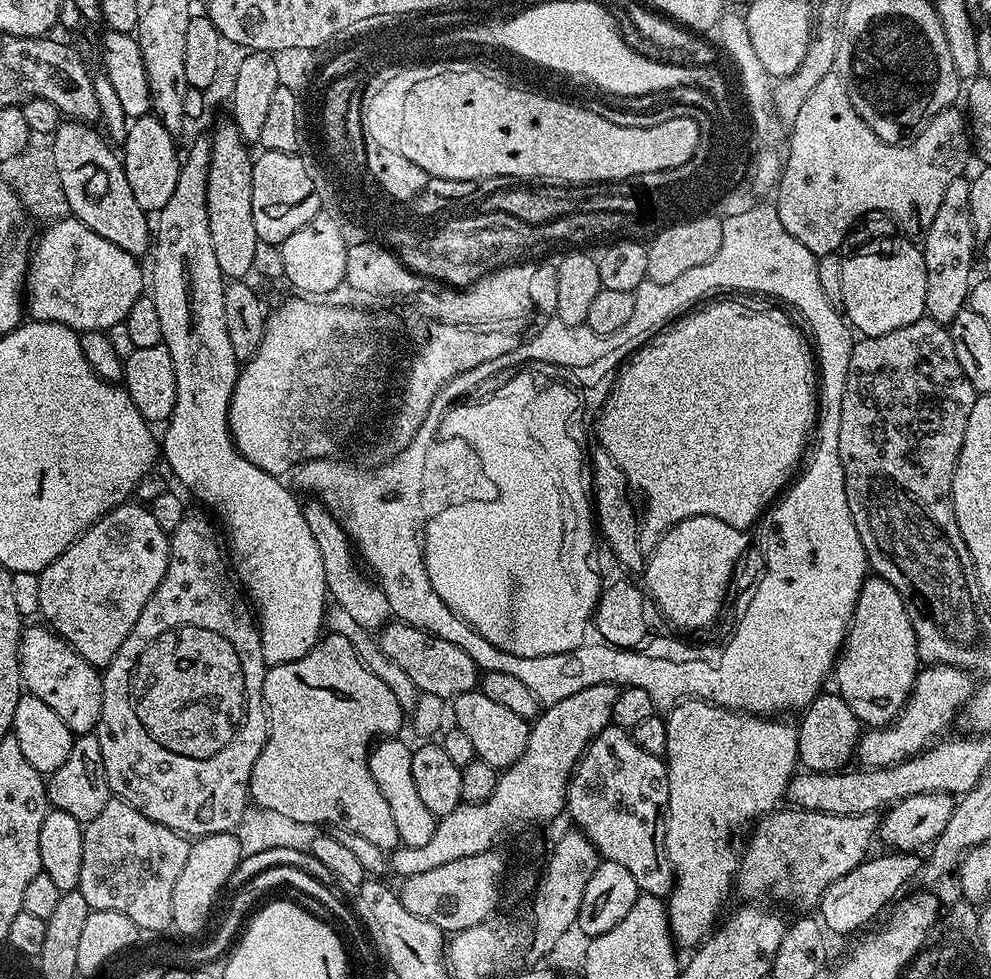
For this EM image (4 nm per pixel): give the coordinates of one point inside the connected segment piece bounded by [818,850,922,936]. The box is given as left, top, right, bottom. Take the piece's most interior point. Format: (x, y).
(855, 899)

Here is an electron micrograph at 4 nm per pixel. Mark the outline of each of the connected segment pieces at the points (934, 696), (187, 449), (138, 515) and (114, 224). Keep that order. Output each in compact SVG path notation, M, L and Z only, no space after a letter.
M949 664L924 666L917 671L916 684L912 688L907 704L899 716L891 724L865 731L858 745L858 760L865 769L889 768L892 764L900 764L912 756L925 751L963 712L968 699L974 691L974 677Z
M207 135L198 137L189 146L188 152L186 148L178 174L178 186L174 186L170 202L166 202L166 206L162 206L158 213L157 220L160 221L154 224L154 247L150 252L150 295L154 298L154 306L158 306L163 344L170 350L176 379L176 401L166 422L165 428L168 429L164 432L164 444L162 440L162 460L168 463L167 471L173 477L176 475L202 503L213 508L211 511L218 520L220 515L219 523L222 528L224 523L228 531L226 548L230 553L235 579L242 585L247 599L255 605L254 616L260 630L264 663L271 666L302 658L321 639L330 597L326 574L322 570L322 550L318 550L318 542L314 542L314 534L310 534L310 526L306 526L301 501L292 497L293 489L288 489L283 479L271 476L246 459L236 449L232 431L228 428L228 407L236 385L238 361L230 346L230 338L226 335L226 278L218 270L218 262L214 258L214 242L210 242L206 188L211 153L212 141Z
M125 502L110 510L96 524L90 525L76 541L50 566L38 573L40 580L36 584L36 600L40 603L40 612L45 616L47 627L64 641L86 662L90 662L97 670L103 670L118 654L118 646L126 642L126 634L134 630L134 622L138 622L138 614L142 614L142 606L150 602L150 594L158 590L158 582L166 574L168 565L169 533L154 522L151 507L140 502Z
M71 118L65 119L57 126L50 136L50 147L54 156L54 166L57 168L58 179L62 182L66 202L70 213L75 219L81 220L94 234L102 234L106 242L114 242L114 246L122 246L131 256L140 258L150 248L150 216L138 206L134 194L130 191L130 182L126 182L124 165L117 149L99 131L95 132L93 125Z

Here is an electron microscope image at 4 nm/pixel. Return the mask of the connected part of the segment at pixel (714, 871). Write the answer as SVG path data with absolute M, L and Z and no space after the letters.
M695 698L681 700L667 713L664 721L664 756L668 766L668 809L664 815L664 845L674 883L666 897L666 903L672 938L681 949L692 950L704 943L717 923L716 915L719 914L728 891L733 891L741 853L738 844L736 848L736 840L732 835L768 815L779 805L776 804L779 800L785 799L788 784L797 771L800 755L797 725L787 724L784 720L787 719L734 712L730 708L720 708L709 700Z

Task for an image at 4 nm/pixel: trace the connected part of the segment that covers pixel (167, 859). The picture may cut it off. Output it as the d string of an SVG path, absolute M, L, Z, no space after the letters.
M109 799L108 805L91 822L84 825L84 841L82 842L82 878L78 891L86 898L89 909L114 910L118 914L126 914L137 929L148 932L160 932L172 928L171 899L174 898L174 882L178 882L178 874L182 874L182 866L186 866L186 854L189 841L183 835L150 818L146 818L134 806L125 800Z

